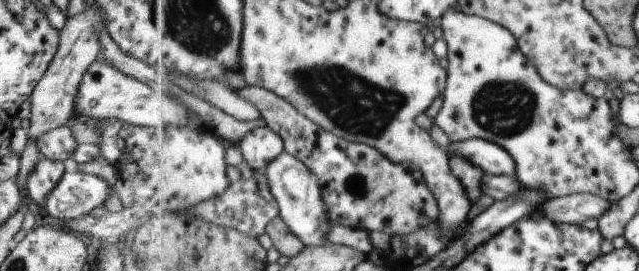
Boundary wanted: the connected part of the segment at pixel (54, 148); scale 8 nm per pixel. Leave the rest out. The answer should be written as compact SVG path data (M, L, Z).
M67 124L37 137L36 143L40 155L48 161L62 163L72 157L78 140L76 131Z

